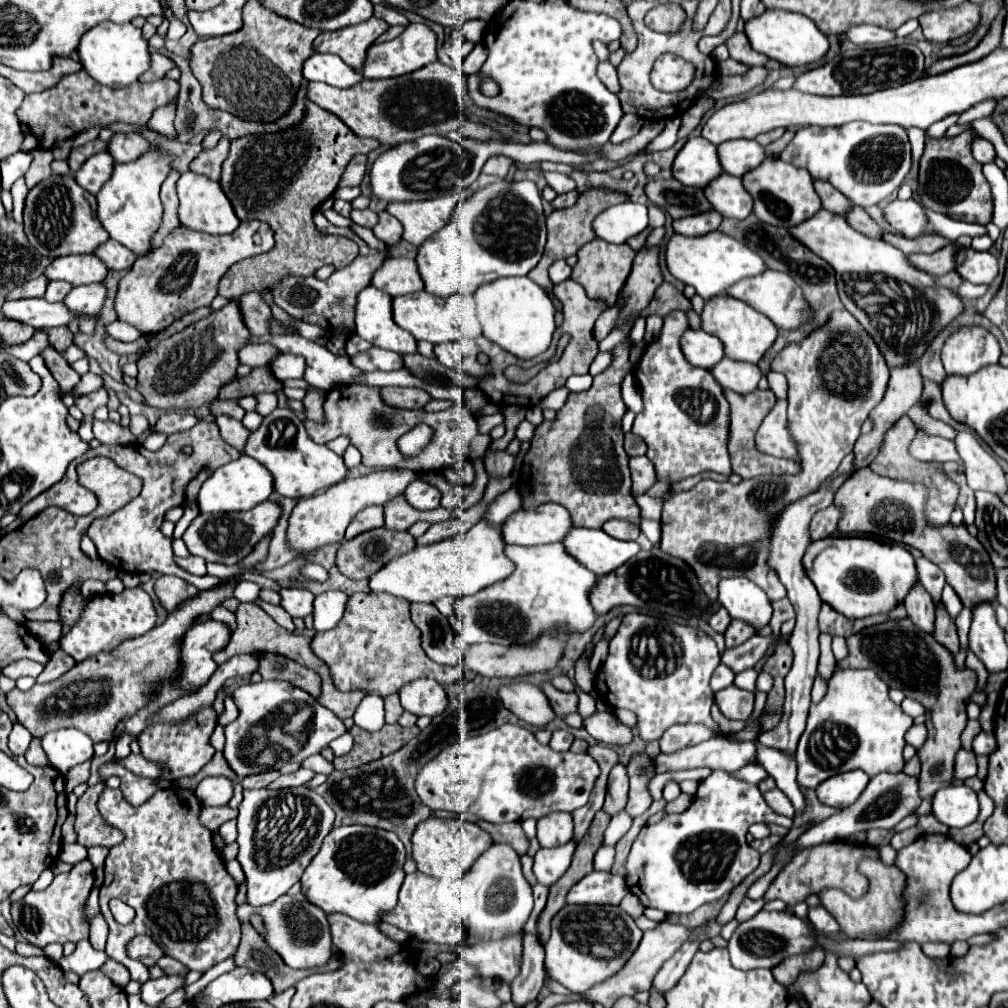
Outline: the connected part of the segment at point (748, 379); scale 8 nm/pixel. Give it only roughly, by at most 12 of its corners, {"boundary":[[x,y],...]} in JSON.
{"boundary":[[720,360],[710,370],[722,388],[750,394],[762,372],[756,364]]}

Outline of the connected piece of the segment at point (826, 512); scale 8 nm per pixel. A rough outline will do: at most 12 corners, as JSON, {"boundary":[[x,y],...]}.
{"boundary":[[836,504],[818,510],[808,528],[810,542],[838,532],[842,510]]}

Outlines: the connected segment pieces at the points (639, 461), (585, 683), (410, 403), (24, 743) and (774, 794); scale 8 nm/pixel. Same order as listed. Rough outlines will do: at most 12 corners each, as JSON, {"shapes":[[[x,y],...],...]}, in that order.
{"shapes":[[[646,456],[630,458],[632,494],[640,496],[656,482]],[[592,644],[576,662],[576,686],[584,692],[594,690],[594,674],[588,660]],[[382,388],[386,404],[422,408],[432,400],[420,388]],[[14,724],[8,748],[14,756],[28,750],[32,734]],[[782,790],[766,792],[768,804],[778,814],[794,816],[792,802]]]}

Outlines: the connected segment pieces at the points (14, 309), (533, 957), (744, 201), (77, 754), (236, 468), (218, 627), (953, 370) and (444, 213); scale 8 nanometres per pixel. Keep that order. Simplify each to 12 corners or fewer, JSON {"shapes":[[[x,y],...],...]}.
{"shapes":[[[44,298],[6,302],[2,316],[34,328],[100,322]],[[524,934],[522,972],[512,1000],[534,1000],[544,984],[544,946]],[[720,174],[708,188],[710,204],[724,218],[752,214],[742,180]],[[76,728],[42,738],[48,764],[66,774],[94,756],[92,740]],[[252,456],[224,464],[200,488],[202,512],[240,512],[274,492]],[[204,620],[184,636],[180,684],[200,688],[216,670],[212,654],[230,628]],[[960,328],[942,348],[948,376],[970,376],[1000,358],[984,328]],[[474,190],[420,202],[388,204],[404,240],[422,244],[448,224]]]}

